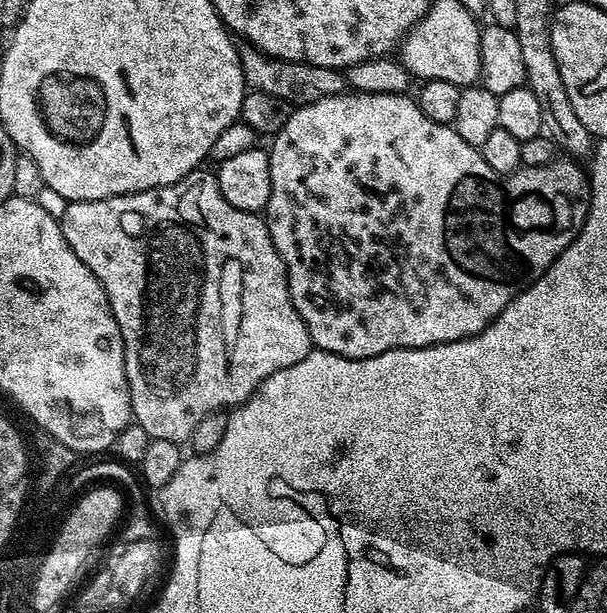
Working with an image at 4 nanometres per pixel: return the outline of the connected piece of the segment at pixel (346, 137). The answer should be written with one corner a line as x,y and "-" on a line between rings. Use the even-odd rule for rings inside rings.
345,92
296,106
271,142
270,200
266,211
270,240
274,240
274,248
278,248
278,256
282,256
288,270
290,300
310,332
313,347
343,358
373,358
382,352
426,348
481,334
525,286
548,271
588,218
590,178
579,161
553,160
544,166
524,166
513,174
499,174
486,164
477,147
458,136
455,125
430,120
407,93

